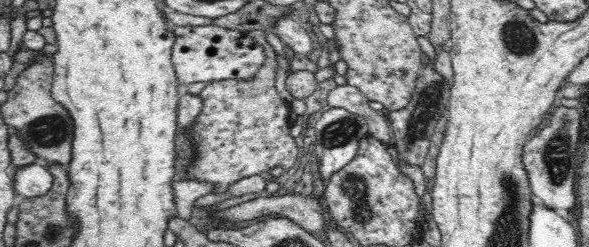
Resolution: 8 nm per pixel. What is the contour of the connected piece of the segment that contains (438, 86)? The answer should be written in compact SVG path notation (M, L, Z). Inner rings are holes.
M418 38L418 44L429 57L431 64L420 69L413 95L407 106L399 111L389 112L389 123L393 130L398 156L409 164L422 167L429 150L431 136L433 136L435 126L437 126L437 120L448 112L451 86L443 79L443 76L433 69L432 61L435 58L435 48L428 38Z

